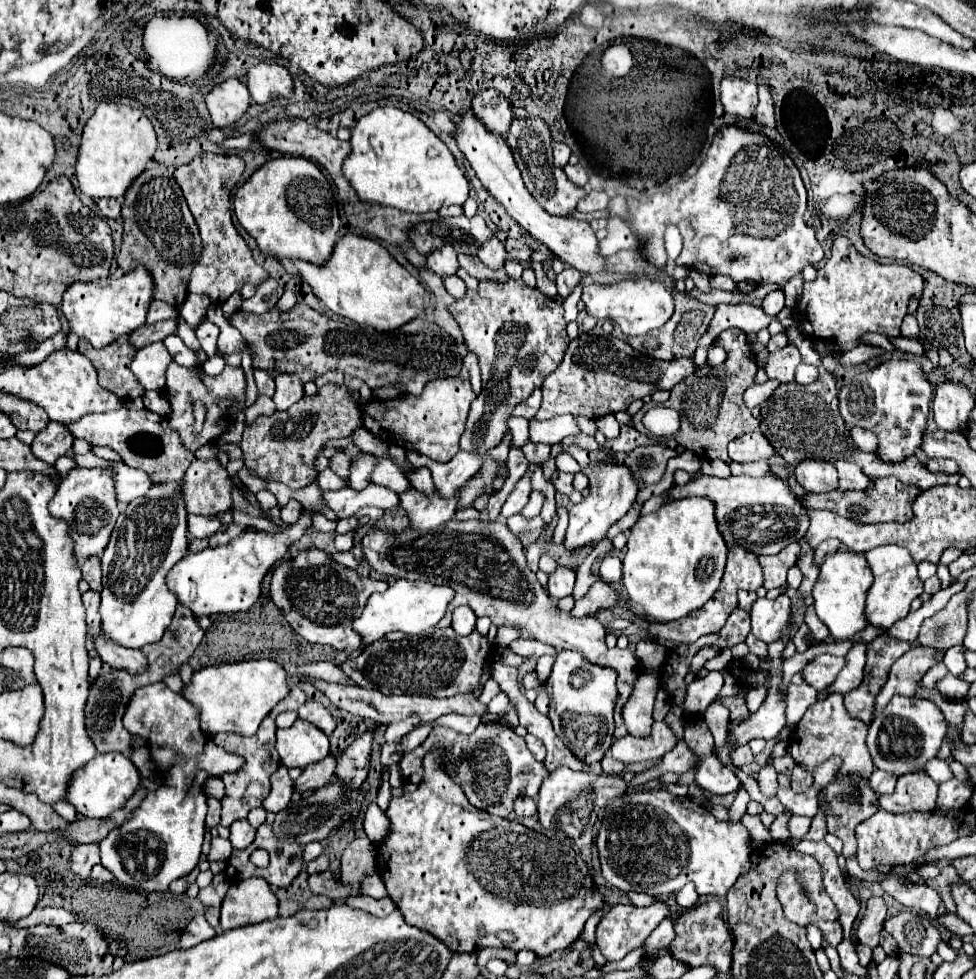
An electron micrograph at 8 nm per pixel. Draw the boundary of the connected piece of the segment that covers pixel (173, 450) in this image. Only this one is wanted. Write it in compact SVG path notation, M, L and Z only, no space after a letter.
M121 408L105 414L89 414L67 426L73 430L75 438L83 438L95 446L113 448L127 466L145 470L153 482L181 482L187 468L195 460L195 454L183 448L177 432L169 428L167 420L149 410Z

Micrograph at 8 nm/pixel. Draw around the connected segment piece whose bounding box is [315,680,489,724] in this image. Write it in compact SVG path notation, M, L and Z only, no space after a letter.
M315 680L315 686L325 692L329 696L329 700L351 712L351 714L357 714L361 718L371 718L379 724L393 724L393 722L401 722L413 714L417 714L423 722L433 722L435 718L443 716L443 714L449 714L449 712L457 712L457 714L479 714L479 716L485 716L489 714L487 712L487 706L479 702L479 698L473 694L473 692L465 692L465 694L457 694L457 696L451 696L451 698L421 698L421 696L385 696L381 694L379 690L367 690L367 688L361 688L361 686L341 686L341 684L329 684L329 682L323 682L323 680Z

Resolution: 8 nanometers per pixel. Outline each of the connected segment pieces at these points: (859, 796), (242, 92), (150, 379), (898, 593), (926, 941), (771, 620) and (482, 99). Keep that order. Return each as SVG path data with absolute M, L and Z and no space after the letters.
M841 778L841 782L831 782L825 786L825 794L831 802L827 812L827 828L843 840L843 856L853 856L857 850L855 826L865 818L871 818L879 808L877 796L869 790L867 782L857 782L857 778Z
M229 78L221 84L217 84L207 96L205 96L207 108L211 112L211 120L217 128L233 126L249 108L251 92L247 90L243 80Z
M163 342L149 344L137 350L131 370L145 390L161 392L165 388L165 370L171 364L171 354L165 350Z
M893 544L867 550L865 558L875 576L873 586L869 588L869 594L867 594L865 614L867 614L871 626L889 628L897 620L901 620L909 614L911 602L923 592L923 582L917 578L917 564L913 562L909 550L905 550L901 546L893 546Z
M905 910L885 920L883 926L897 940L899 950L905 954L931 956L937 952L937 944L941 942L937 926L925 914Z
M781 594L775 600L757 598L751 610L751 632L763 642L775 642L787 626L791 614L791 600L787 594Z
M481 90L473 98L473 114L475 118L491 132L497 132L499 136L507 136L513 114L509 102L503 98L497 90Z

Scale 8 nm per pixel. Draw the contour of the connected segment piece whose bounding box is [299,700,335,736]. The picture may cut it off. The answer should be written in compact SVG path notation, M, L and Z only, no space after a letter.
M309 700L307 704L303 704L301 710L299 710L299 716L301 716L301 720L311 722L311 724L317 726L319 730L323 730L327 736L335 730L335 720L333 720L333 716L331 716L319 702Z

